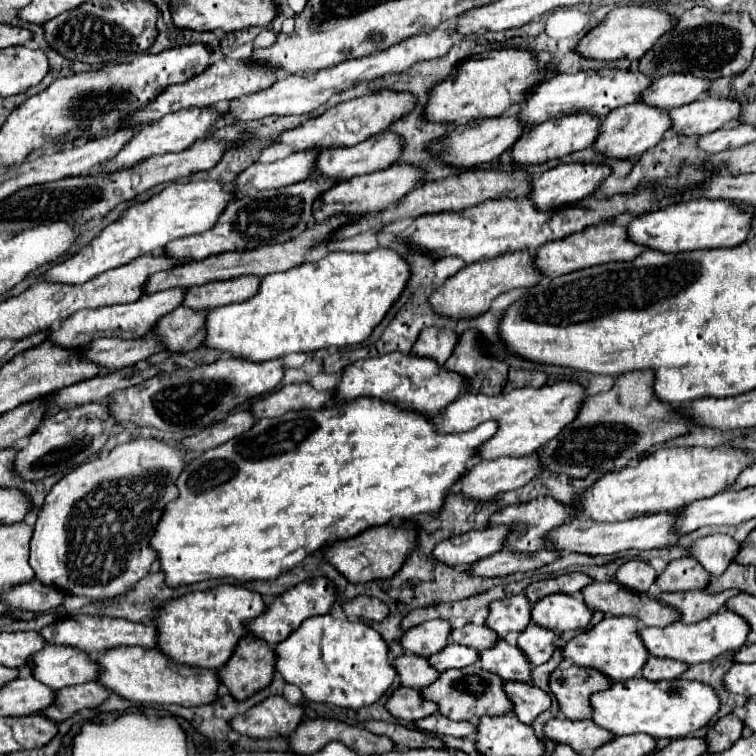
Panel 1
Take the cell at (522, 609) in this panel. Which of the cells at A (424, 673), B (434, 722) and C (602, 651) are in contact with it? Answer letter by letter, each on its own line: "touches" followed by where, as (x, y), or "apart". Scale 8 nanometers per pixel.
A: apart
B: apart
C: apart

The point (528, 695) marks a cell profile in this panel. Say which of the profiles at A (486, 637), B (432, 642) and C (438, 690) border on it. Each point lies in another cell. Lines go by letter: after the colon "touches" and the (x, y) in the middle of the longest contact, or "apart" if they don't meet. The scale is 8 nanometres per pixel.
A: apart
B: apart
C: touches (507, 696)

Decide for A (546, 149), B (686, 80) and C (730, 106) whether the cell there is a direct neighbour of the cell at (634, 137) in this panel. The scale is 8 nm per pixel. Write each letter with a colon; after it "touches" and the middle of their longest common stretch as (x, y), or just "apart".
A: touches (597, 133)
B: touches (652, 106)
C: touches (669, 121)

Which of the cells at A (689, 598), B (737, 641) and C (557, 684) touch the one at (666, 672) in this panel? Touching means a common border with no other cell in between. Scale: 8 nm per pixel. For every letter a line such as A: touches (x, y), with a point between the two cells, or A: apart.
A: apart
B: touches (670, 658)
C: apart

